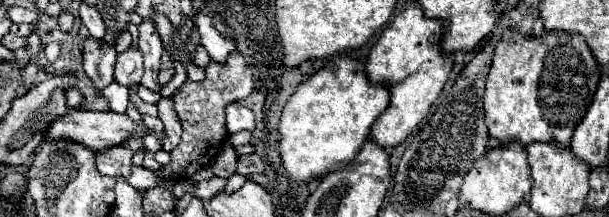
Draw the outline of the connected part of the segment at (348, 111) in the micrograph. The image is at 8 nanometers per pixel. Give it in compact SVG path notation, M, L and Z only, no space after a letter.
M348 59L344 65L328 65L328 67L320 69L316 75L308 77L306 83L300 83L296 93L284 105L282 117L280 117L280 127L278 127L278 133L280 133L278 151L280 151L282 165L284 165L288 179L292 183L322 179L328 173L350 165L350 161L356 157L360 147L366 143L370 127L388 109L388 101L390 101L388 87L370 85L364 65L354 59Z

